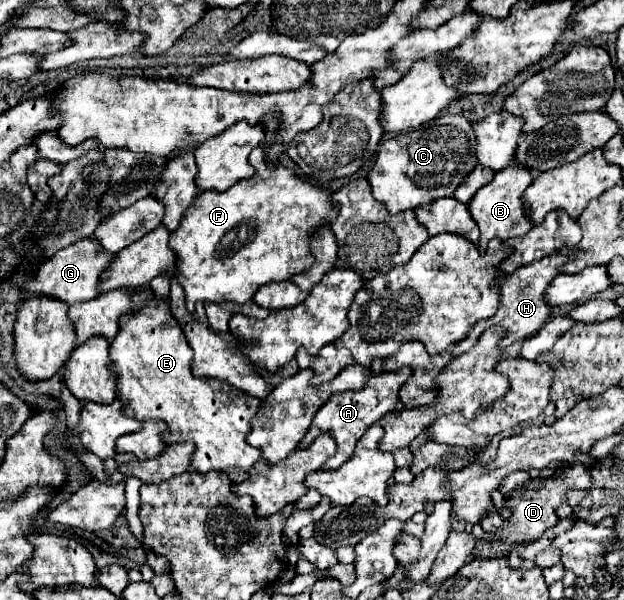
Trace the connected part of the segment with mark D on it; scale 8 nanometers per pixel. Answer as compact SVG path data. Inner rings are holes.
M593 459L593 463L589 465L581 465L581 463L571 463L567 465L564 470L557 469L553 477L547 477L547 479L531 479L525 487L521 489L515 489L511 493L511 499L507 503L507 507L513 509L513 515L511 519L505 519L505 527L501 531L503 539L501 541L495 541L493 545L485 547L483 551L477 553L477 557L505 557L509 555L511 547L517 545L517 543L529 543L529 541L535 541L539 539L547 529L555 527L557 525L557 509L559 505L565 501L567 497L567 491L569 489L581 489L581 491L589 491L591 485L593 485L593 477L591 477L591 471L599 467L599 461Z

